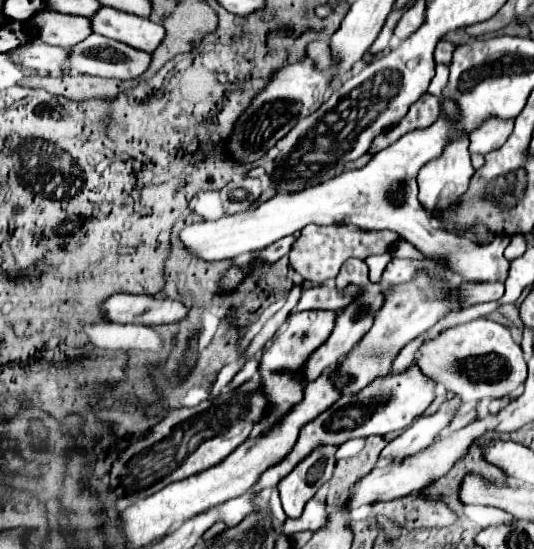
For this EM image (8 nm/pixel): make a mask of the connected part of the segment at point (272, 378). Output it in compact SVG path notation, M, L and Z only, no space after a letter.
M301 311L301 313L291 313L287 323L275 333L275 337L263 347L261 351L261 367L259 375L263 379L263 393L269 401L269 413L267 419L261 421L257 431L267 431L271 429L295 403L303 399L303 387L305 383L299 377L299 371L307 357L327 341L331 335L331 329L335 327L339 311Z

